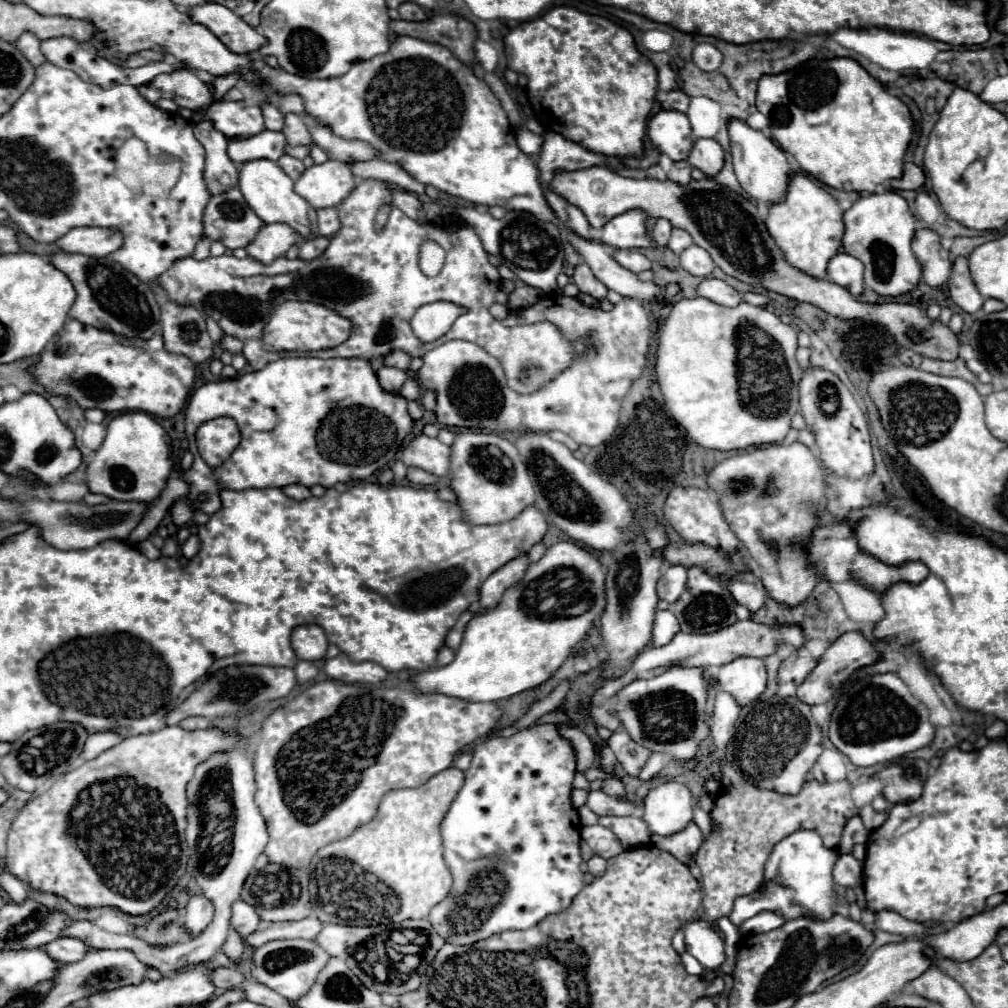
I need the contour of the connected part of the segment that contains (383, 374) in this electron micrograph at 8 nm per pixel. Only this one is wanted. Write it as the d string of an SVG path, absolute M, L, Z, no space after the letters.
M382 367L378 373L378 381L382 383L382 387L386 391L392 391L392 393L398 393L400 387L404 385L408 373L406 371L400 371L400 369L394 369L394 367Z

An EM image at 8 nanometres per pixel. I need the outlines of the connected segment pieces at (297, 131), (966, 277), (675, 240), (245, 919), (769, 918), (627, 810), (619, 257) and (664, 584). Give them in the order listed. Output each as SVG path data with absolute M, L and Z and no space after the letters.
M288 113L286 115L286 121L284 121L284 131L286 135L286 141L288 145L292 147L298 147L298 145L312 145L312 137L310 137L310 131L308 127L304 125L302 117L294 115L294 113Z
M956 257L954 261L954 269L952 269L952 277L948 281L950 287L950 297L952 301L966 313L976 313L982 303L984 297L978 293L970 271L968 271L968 259L966 257Z
M672 229L672 237L668 241L668 249L674 251L676 255L682 253L686 247L692 245L692 239L690 239L690 233L688 231L682 231L682 229Z
M238 901L238 903L234 903L234 907L232 907L232 919L230 919L230 923L232 923L232 927L234 927L238 933L248 935L248 933L252 933L252 929L258 927L260 919L258 919L258 913L254 911L254 907L250 907L250 905L244 903L244 901Z
M762 911L762 913L754 915L752 919L748 919L746 923L742 923L740 933L766 933L784 923L786 923L786 917L774 915L774 911Z
M590 791L586 805L600 817L600 815L632 815L636 813L636 805L628 799L616 799L606 795L604 791Z
M616 249L614 259L618 263L622 263L622 267L626 267L626 269L630 269L634 273L652 269L652 261L640 249Z
M664 563L658 581L658 597L672 605L684 589L686 589L686 567L670 567L670 563Z

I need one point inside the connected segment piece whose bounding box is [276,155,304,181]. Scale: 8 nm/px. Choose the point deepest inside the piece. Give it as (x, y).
(292, 167)

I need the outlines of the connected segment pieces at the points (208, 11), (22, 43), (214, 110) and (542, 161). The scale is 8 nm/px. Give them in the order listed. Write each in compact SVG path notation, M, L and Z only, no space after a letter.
M204 3L192 9L192 21L210 29L230 51L248 55L266 45L266 39L242 21L234 11L218 3Z
M22 33L18 37L18 41L16 41L16 47L22 51L22 55L26 55L26 59L34 67L38 67L38 65L42 65L46 61L46 57L40 51L40 41L32 33Z
M244 101L212 103L204 119L210 119L214 127L230 139L250 137L264 131L262 109L258 105L246 105Z
M546 133L544 143L538 155L538 171L540 171L540 181L550 183L558 171L576 171L576 169L586 169L594 165L602 165L602 161L608 159L616 169L620 167L616 157L604 157L598 153L592 153L584 149L582 145L568 141L560 133Z

